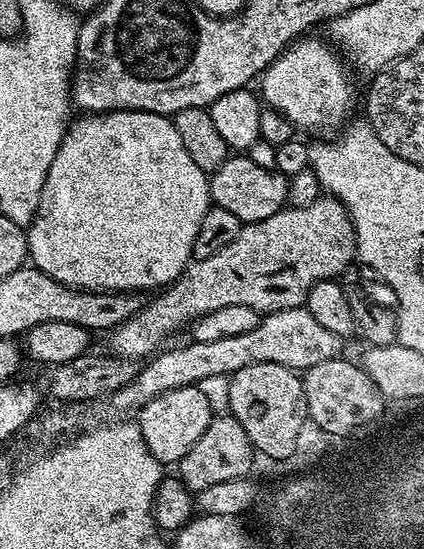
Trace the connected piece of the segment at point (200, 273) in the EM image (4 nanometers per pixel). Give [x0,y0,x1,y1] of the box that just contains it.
[110,197,356,360]

